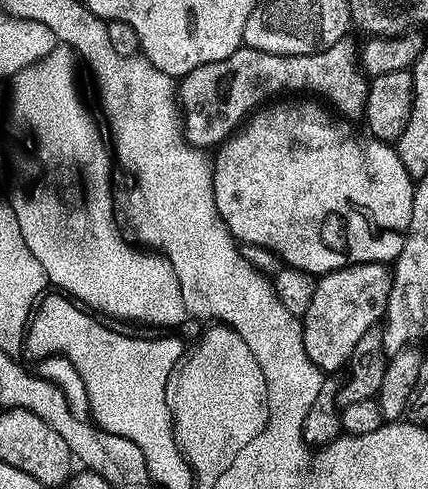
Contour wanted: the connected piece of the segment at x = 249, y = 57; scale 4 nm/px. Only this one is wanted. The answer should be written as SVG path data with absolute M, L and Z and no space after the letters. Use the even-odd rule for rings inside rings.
M342 38L315 54L273 54L239 48L224 60L188 72L178 86L186 138L196 148L217 147L251 111L279 96L317 96L323 103L334 105L344 117L361 119L366 113L368 78L360 61L359 43L352 38Z

